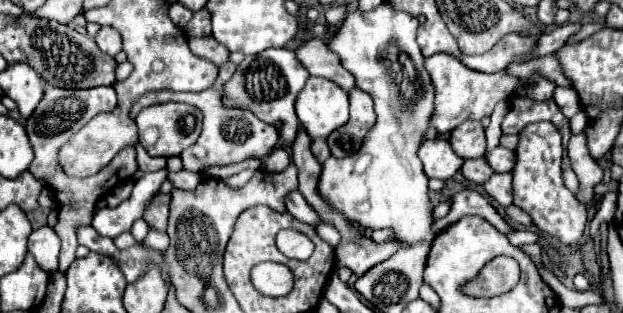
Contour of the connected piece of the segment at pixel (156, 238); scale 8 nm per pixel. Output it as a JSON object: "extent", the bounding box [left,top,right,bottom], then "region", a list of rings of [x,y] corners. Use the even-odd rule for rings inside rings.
{"extent":[144,229,168,255],"region":[[[150,229],[150,233],[148,233],[148,237],[146,237],[146,241],[144,241],[150,249],[154,249],[154,251],[158,251],[160,255],[164,255],[166,253],[166,249],[168,249],[168,235],[166,233],[158,233],[158,231],[154,231],[154,229]]]}

